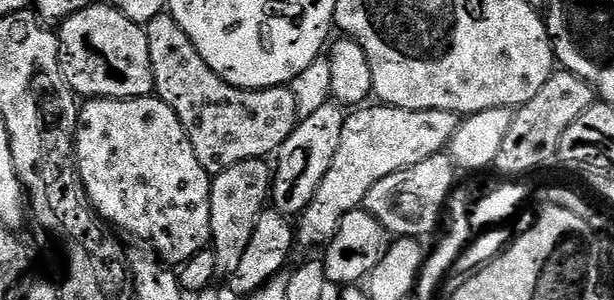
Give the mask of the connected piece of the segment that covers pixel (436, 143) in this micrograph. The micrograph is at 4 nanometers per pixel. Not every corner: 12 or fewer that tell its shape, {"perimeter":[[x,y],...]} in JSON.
{"perimeter":[[451,111],[350,112],[296,244],[328,245],[387,175],[446,152]]}

